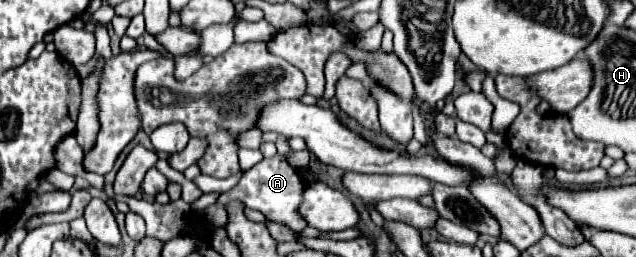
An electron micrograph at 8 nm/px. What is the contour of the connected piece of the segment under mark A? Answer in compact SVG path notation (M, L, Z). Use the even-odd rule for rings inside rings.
M274 156L274 158L264 158L262 162L258 162L256 166L252 166L250 170L244 172L242 180L238 182L236 188L232 188L230 192L224 192L218 196L218 202L222 206L230 204L232 200L240 200L246 208L252 210L260 210L266 220L270 222L278 222L278 224L286 224L292 230L298 230L296 234L300 234L300 230L308 228L306 220L300 216L300 204L302 204L302 192L304 192L304 180L300 176L298 170L294 170L284 156Z

